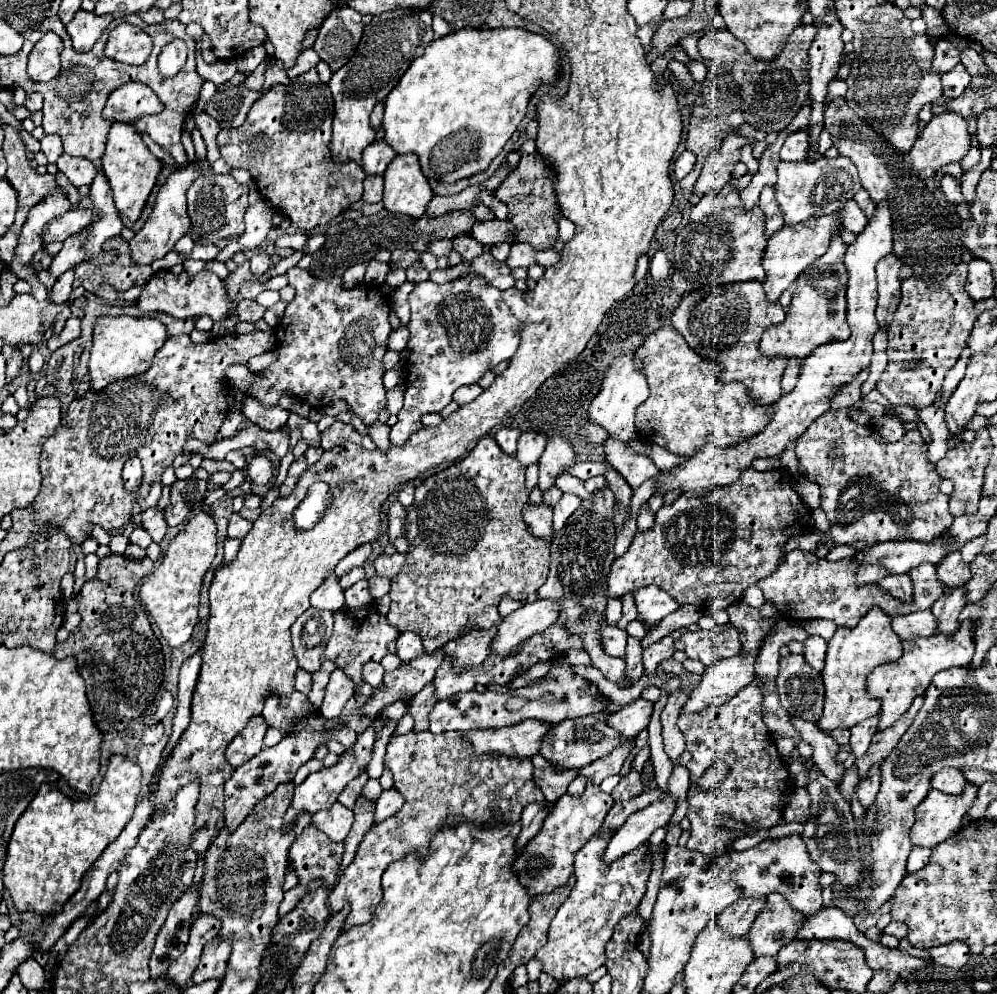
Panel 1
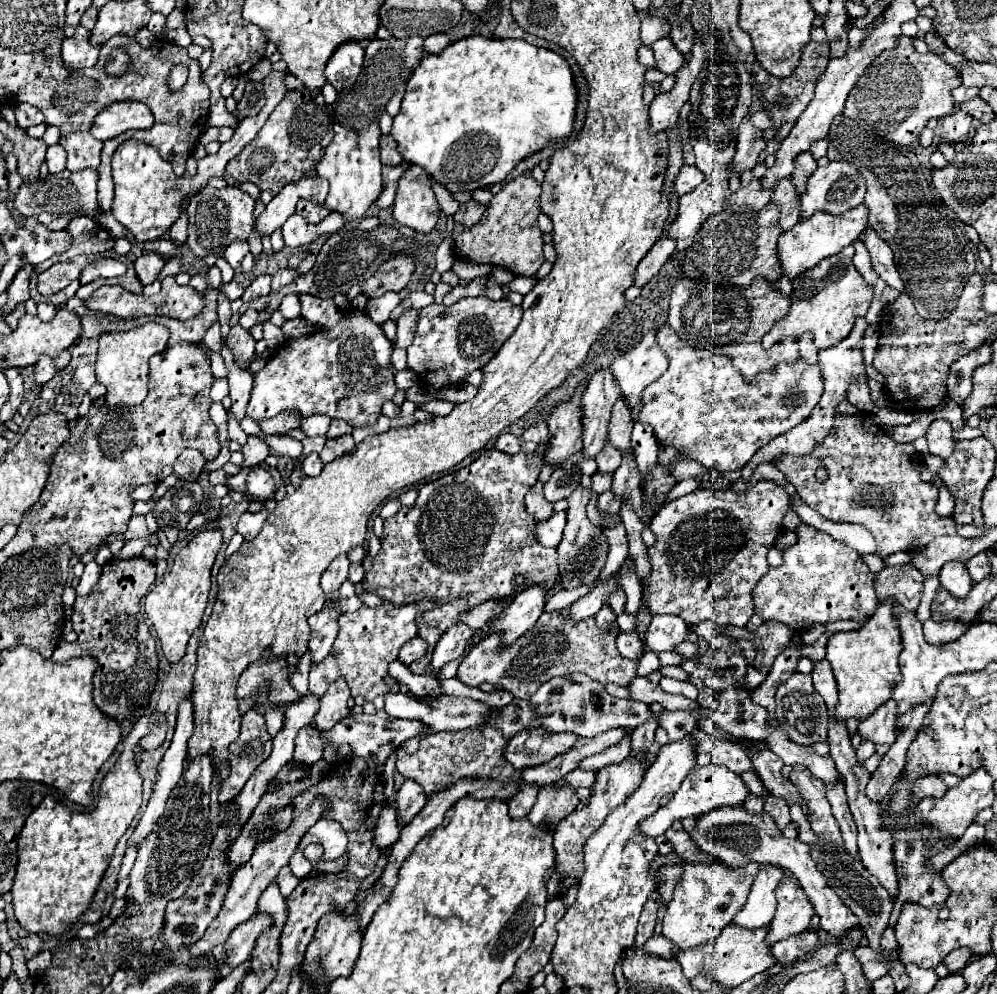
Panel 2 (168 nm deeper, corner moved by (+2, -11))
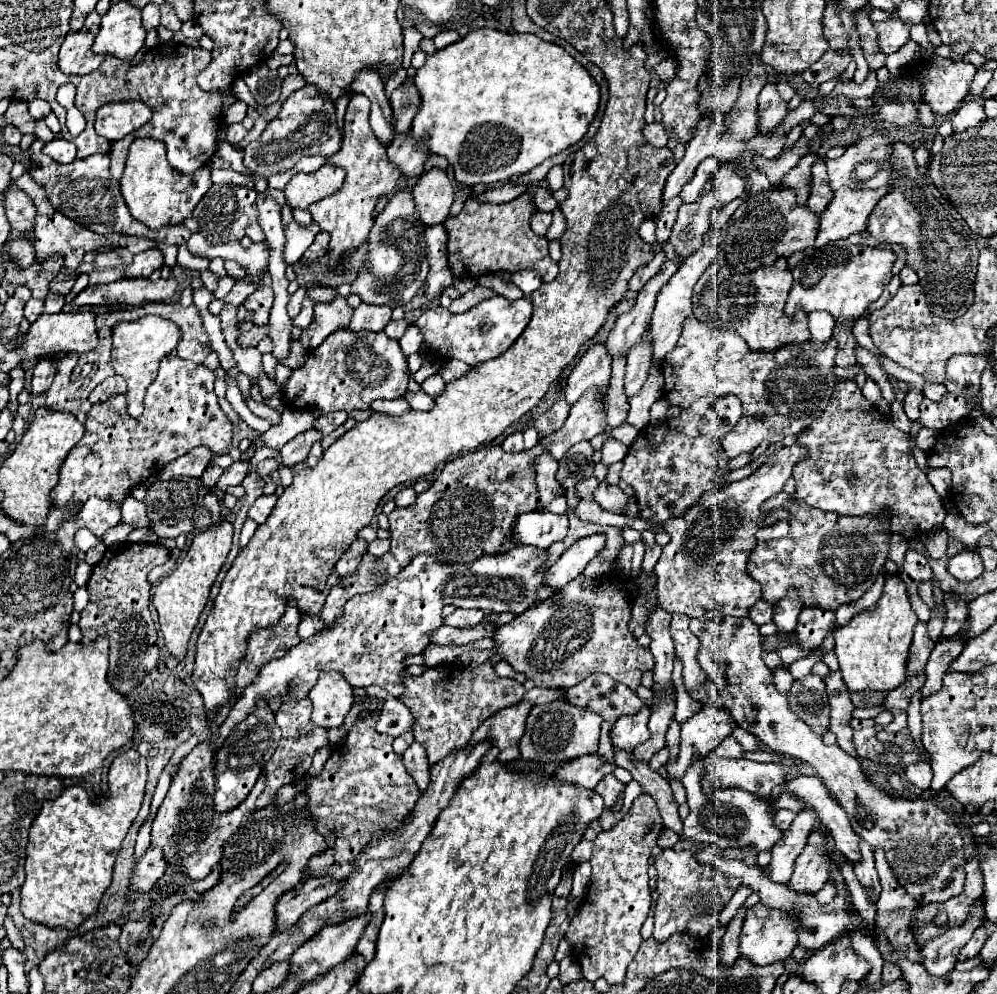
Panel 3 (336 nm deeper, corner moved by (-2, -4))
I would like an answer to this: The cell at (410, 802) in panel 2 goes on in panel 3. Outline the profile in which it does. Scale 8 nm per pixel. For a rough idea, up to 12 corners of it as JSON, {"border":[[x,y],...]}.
{"border":[[421,743],[403,753],[409,775],[417,787],[429,787],[429,761]]}

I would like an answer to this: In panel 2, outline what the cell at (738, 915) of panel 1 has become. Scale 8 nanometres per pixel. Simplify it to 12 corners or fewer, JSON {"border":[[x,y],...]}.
{"border":[[763,864],[733,924],[765,928],[775,916],[777,864]]}

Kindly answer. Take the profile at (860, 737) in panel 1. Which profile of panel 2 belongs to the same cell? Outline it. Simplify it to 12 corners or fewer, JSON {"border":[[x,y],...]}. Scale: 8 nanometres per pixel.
{"border":[[887,700],[857,728],[861,740],[893,744],[897,704]]}

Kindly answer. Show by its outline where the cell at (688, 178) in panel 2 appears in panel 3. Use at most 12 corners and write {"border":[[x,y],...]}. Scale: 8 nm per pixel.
{"border":[[707,157],[679,197],[693,203],[707,195],[719,169],[717,157]]}

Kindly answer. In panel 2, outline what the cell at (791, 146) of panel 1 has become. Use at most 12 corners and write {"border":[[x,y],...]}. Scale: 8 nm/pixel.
{"border":[[801,152],[793,162],[791,182],[801,192],[817,168],[811,152]]}

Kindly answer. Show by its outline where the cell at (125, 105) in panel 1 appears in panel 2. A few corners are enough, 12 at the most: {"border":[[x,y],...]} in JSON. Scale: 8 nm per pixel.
{"border":[[113,102],[95,120],[97,140],[131,128],[151,128],[153,114],[141,102]]}

